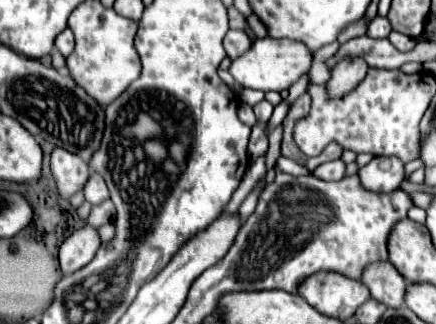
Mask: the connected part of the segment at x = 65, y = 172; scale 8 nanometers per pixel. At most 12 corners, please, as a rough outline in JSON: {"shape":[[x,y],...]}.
{"shape":[[65,149],[51,153],[51,173],[63,199],[89,179],[89,165]]}

